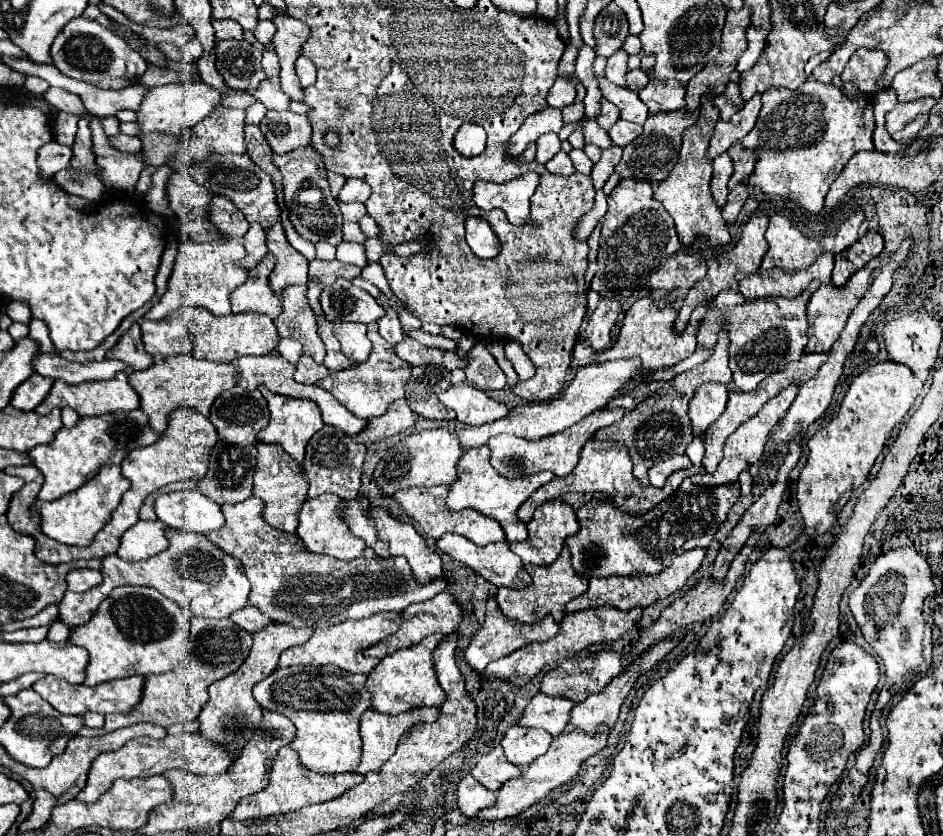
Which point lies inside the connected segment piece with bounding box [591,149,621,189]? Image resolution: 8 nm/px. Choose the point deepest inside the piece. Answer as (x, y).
(602, 170)

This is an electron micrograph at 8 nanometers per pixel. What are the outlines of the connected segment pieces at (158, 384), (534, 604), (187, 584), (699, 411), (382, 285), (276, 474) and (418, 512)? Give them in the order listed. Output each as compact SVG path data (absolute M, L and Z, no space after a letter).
M175 355L157 359L153 367L145 371L137 371L129 375L129 385L141 397L141 409L147 413L151 429L155 433L163 433L167 429L167 415L179 407L191 407L201 415L209 417L209 409L213 401L223 393L237 385L239 373L231 363L215 363L215 361L199 361L193 355Z
M567 545L563 547L561 555L551 565L547 565L547 567L531 565L531 577L533 577L531 587L525 587L525 589L507 589L507 587L501 587L499 593L495 595L501 611L509 619L519 619L523 623L533 623L535 619L541 619L543 615L555 615L555 619L563 619L565 617L565 605L571 599L583 595L587 591L587 587L589 587L587 577L579 575L571 567L571 555L569 555Z
M165 527L165 535L169 541L169 547L145 561L127 563L127 561L121 561L117 555L105 557L103 569L101 569L103 583L85 593L67 591L63 601L59 603L59 619L71 629L85 625L95 613L93 605L99 605L119 585L155 587L159 593L179 603L195 617L229 617L233 611L239 611L245 607L249 597L249 579L245 577L245 571L235 557L221 551L205 535L195 535L195 541L193 541L193 535L189 531L185 533L173 527Z
M703 383L695 389L689 401L689 419L693 423L693 435L699 437L707 427L723 413L727 405L727 389L723 383Z
M367 263L367 265L363 267L363 271L361 271L361 277L363 277L365 281L371 281L383 295L387 295L387 297L400 307L406 307L404 303L392 294L391 289L389 289L389 283L387 283L387 279L385 279L385 275L383 275L383 267L381 267L379 263Z
M259 443L257 449L259 449L259 455L257 455L257 471L253 475L253 495L265 501L263 517L269 525L273 525L285 533L295 533L295 529L299 525L297 515L299 515L303 503L307 501L307 489L309 489L305 471L291 455L287 455L283 451L281 445Z
M437 485L437 487L409 487L409 489L401 489L395 491L395 499L401 503L401 507L407 511L409 517L413 517L427 535L439 539L445 533L457 533L467 537L469 541L477 543L477 545L489 545L495 541L505 541L505 533L503 527L497 523L497 519L487 517L475 509L463 509L463 511L451 511L445 503L449 485Z

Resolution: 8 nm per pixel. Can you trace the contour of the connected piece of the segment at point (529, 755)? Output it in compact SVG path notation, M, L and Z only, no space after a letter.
M511 727L501 745L505 749L505 757L517 765L517 767L527 767L531 761L535 761L535 757L543 755L549 745L551 745L553 737L543 731L543 729L529 729L529 727Z

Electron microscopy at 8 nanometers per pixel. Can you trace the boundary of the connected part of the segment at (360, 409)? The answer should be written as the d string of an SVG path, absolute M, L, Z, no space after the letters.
M377 323L367 325L367 337L373 343L373 349L371 349L371 355L367 361L357 363L349 369L331 373L327 379L321 381L323 389L331 391L331 395L335 395L335 399L339 399L339 403L343 403L353 415L357 415L361 419L383 415L393 401L405 397L405 381L411 375L411 365L407 361L403 361L395 353L395 349L379 335Z

